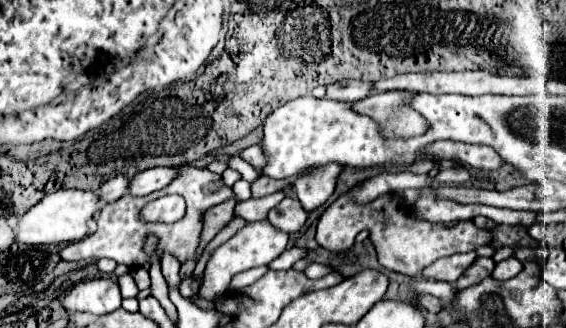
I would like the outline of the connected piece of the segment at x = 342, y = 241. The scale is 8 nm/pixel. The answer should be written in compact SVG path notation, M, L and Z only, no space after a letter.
M387 194L379 196L377 200L365 206L355 204L347 196L337 198L321 214L315 238L319 246L331 252L345 252L353 247L359 232L366 229L371 232L369 238L377 248L379 264L391 272L399 272L405 276L419 276L419 272L427 264L433 264L435 260L457 252L471 252L477 246L489 244L491 240L491 232L479 230L473 222L459 222L455 228L445 228L441 224L431 224L431 222L417 222L411 218L407 208L395 208L395 204L387 200Z

